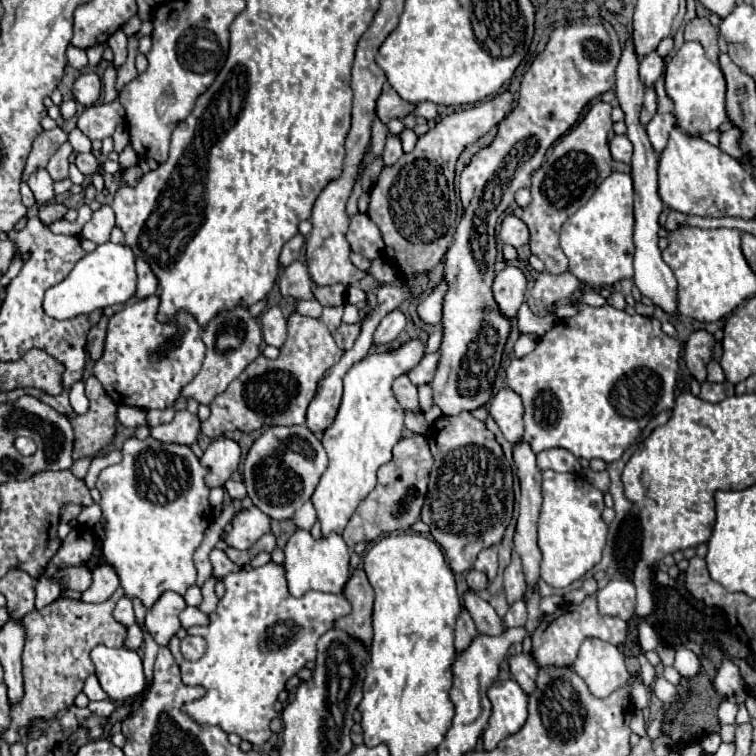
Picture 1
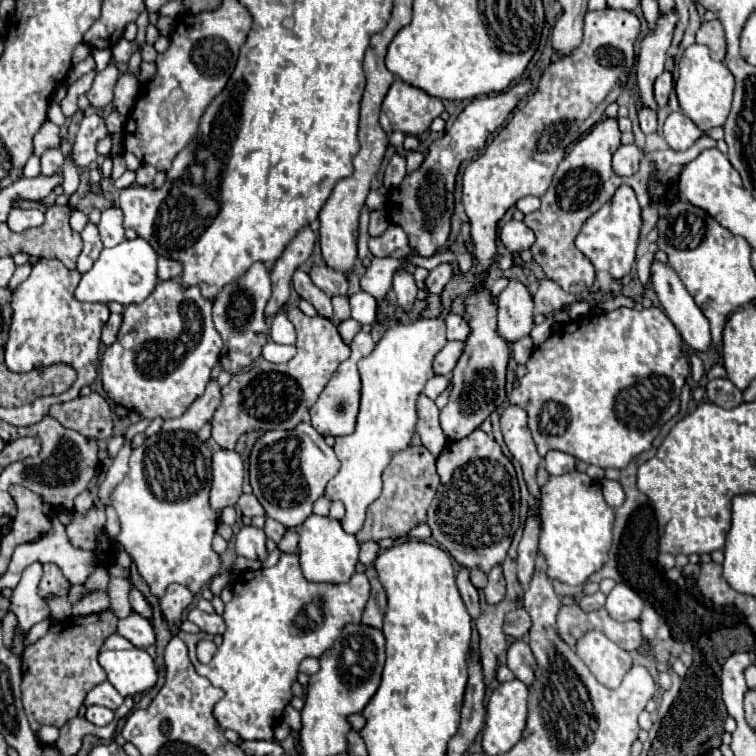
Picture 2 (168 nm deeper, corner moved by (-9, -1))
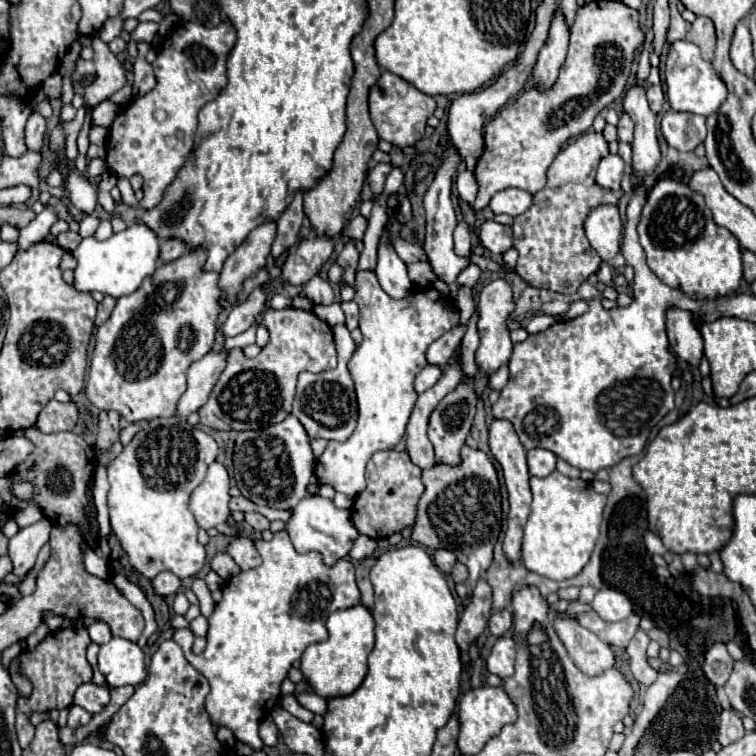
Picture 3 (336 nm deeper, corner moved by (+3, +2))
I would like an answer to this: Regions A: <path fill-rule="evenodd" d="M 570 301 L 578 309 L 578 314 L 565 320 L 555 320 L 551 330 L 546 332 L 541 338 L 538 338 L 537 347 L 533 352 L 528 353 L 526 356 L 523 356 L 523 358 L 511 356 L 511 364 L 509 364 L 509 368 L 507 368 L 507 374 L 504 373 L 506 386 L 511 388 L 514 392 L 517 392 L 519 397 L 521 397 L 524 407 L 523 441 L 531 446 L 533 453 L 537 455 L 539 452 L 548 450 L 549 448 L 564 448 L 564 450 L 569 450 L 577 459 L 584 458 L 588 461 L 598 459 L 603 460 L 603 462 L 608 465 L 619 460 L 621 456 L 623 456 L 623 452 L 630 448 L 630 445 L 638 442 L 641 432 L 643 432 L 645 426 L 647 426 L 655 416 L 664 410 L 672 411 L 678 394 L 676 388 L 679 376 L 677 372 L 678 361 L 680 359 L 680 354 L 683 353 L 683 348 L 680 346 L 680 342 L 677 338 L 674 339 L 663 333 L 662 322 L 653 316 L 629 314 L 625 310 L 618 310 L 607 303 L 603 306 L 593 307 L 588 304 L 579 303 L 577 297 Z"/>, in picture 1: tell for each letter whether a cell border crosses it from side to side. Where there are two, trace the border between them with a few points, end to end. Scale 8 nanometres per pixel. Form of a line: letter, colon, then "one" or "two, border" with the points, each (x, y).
A: one

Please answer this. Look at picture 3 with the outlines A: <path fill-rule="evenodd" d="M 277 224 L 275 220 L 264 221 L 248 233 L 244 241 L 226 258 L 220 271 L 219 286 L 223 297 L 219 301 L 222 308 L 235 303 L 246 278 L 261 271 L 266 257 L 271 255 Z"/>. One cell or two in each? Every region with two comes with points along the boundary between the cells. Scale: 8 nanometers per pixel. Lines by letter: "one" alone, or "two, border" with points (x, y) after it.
A: one

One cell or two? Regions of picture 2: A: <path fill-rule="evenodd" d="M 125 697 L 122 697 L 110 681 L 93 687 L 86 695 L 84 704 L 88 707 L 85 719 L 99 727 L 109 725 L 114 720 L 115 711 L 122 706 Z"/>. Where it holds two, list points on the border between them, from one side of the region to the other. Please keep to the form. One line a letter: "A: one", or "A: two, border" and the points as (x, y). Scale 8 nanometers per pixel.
A: two, border (87, 706), (99, 704), (107, 706), (114, 711)

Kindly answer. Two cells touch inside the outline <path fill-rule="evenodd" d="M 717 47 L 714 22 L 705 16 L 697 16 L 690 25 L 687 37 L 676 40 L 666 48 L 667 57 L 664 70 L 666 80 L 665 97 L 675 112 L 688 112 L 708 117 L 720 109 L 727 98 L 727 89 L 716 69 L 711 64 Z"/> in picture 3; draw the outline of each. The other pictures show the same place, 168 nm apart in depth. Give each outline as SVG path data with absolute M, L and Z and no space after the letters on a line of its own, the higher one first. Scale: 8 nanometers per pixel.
M697 16L694 23L690 25L686 37L689 42L700 48L702 59L711 62L715 56L717 47L717 36L714 22L705 16Z
M687 38L676 40L665 50L667 52L664 78L666 80L665 97L675 112L688 112L708 117L720 109L727 98L727 89L711 62L702 59L700 48Z

